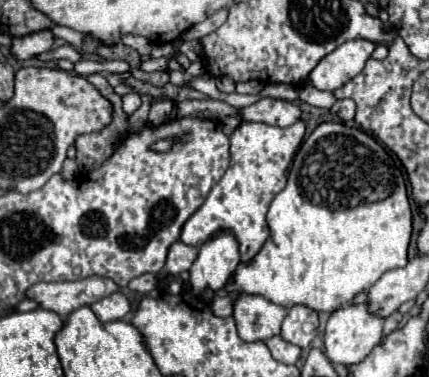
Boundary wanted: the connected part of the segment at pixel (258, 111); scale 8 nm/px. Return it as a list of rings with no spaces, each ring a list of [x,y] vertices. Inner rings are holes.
[[[262,98],[256,104],[240,108],[238,112],[242,122],[262,122],[280,128],[292,126],[296,120],[300,120],[300,108],[296,104],[276,98]]]

